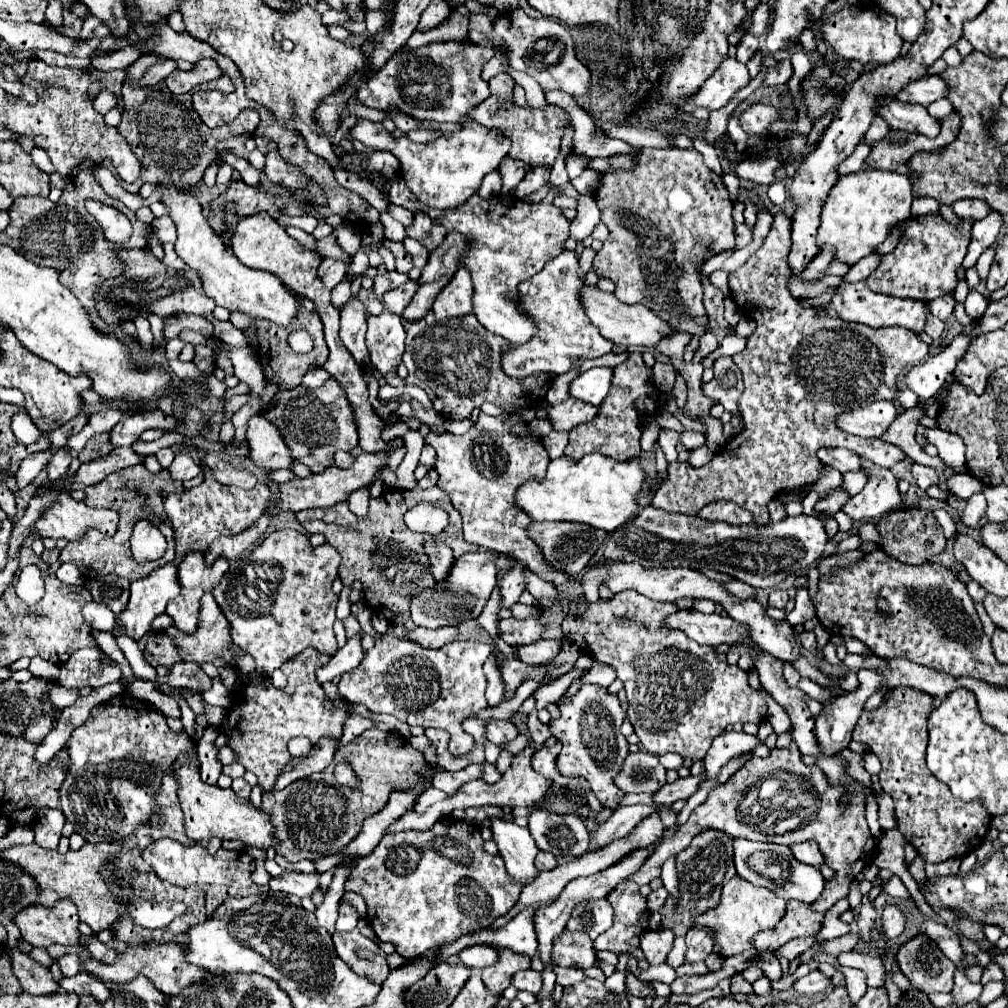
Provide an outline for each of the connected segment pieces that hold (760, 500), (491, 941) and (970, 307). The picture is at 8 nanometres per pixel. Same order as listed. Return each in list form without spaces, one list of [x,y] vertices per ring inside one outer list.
[[[776,215],[770,227],[764,245],[734,273],[730,273],[730,291],[738,309],[750,309],[748,317],[756,321],[756,331],[748,337],[748,345],[742,353],[734,355],[734,363],[742,371],[744,393],[738,399],[738,409],[744,417],[744,431],[732,437],[722,451],[714,455],[710,463],[704,467],[690,467],[688,463],[670,463],[668,465],[668,481],[656,491],[652,505],[656,509],[664,509],[668,513],[684,513],[696,515],[700,507],[724,499],[732,501],[744,509],[748,509],[754,519],[764,525],[770,521],[766,505],[770,499],[778,497],[780,491],[788,491],[794,487],[806,487],[818,481],[820,475],[820,459],[816,459],[816,451],[820,447],[844,447],[848,451],[856,451],[872,463],[890,469],[903,459],[904,453],[894,445],[884,443],[882,439],[862,439],[854,435],[844,435],[832,423],[832,415],[840,415],[840,411],[850,411],[852,403],[858,401],[878,401],[884,399],[882,393],[896,391],[896,379],[908,363],[920,363],[928,355],[928,345],[918,339],[916,333],[902,327],[888,329],[872,329],[858,323],[844,323],[838,317],[828,317],[826,313],[816,313],[814,307],[802,309],[798,301],[790,295],[788,283],[800,281],[792,279],[788,271],[788,251],[790,251],[790,225],[792,221],[786,215]]]
[[[530,905],[524,911],[520,911],[520,915],[516,915],[514,919],[510,919],[510,923],[506,923],[504,927],[498,929],[484,929],[480,933],[472,933],[472,935],[464,935],[444,947],[440,947],[434,963],[442,963],[452,955],[458,955],[462,949],[472,947],[472,945],[488,945],[488,947],[506,947],[512,949],[516,953],[524,953],[524,955],[534,955],[536,947],[538,947],[538,939],[536,939],[536,931],[534,931],[534,913],[536,909],[542,905]]]
[[[972,289],[970,293],[968,293],[968,297],[966,297],[966,313],[972,317],[972,319],[980,319],[980,315],[986,311],[986,307],[988,307],[988,301],[976,291],[976,289]]]

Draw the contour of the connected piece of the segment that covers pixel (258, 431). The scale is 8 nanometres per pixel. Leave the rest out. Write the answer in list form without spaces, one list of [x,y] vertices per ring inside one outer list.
[[[254,415],[248,421],[246,439],[248,457],[256,467],[266,471],[290,467],[292,457],[288,457],[288,447],[284,447],[284,439],[280,439],[274,423],[268,423],[268,419],[260,419],[260,415]]]

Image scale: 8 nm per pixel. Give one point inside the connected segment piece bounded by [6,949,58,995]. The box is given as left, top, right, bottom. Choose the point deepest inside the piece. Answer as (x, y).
(36, 980)

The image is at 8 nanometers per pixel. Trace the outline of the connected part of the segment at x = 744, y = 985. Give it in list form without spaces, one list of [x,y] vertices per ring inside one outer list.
[[[738,973],[738,975],[734,975],[732,977],[732,985],[730,985],[730,991],[732,991],[732,995],[736,995],[736,993],[752,993],[752,985],[748,983],[748,981],[744,981],[742,979],[742,975]]]

